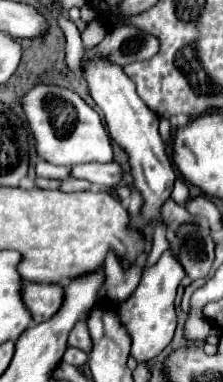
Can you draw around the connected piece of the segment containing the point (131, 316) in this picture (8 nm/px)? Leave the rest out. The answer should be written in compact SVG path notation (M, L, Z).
M165 250L159 262L151 268L143 270L143 278L137 286L137 290L129 296L125 304L119 306L117 316L127 330L127 334L133 334L133 350L131 356L137 362L147 362L163 352L163 348L171 342L175 326L177 326L177 314L175 314L175 294L177 286L185 278L185 268L179 264L179 260L173 256L171 250Z

